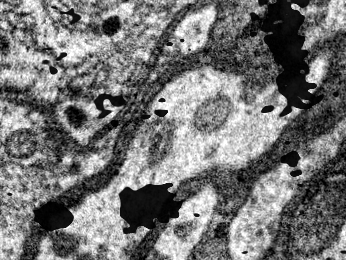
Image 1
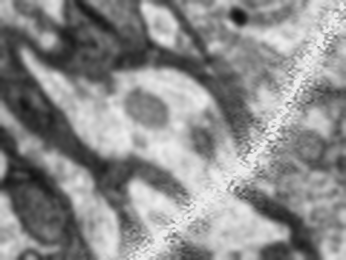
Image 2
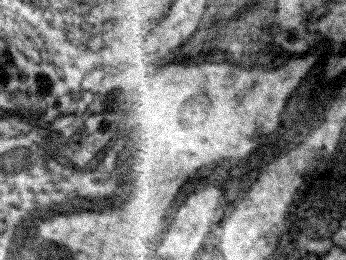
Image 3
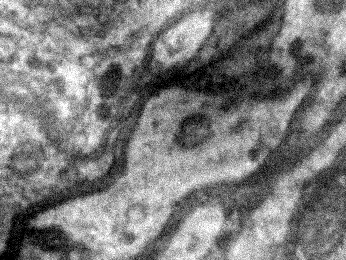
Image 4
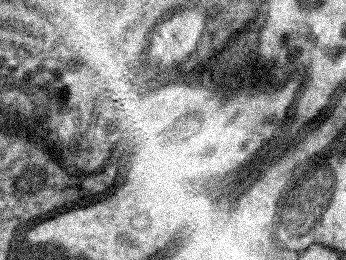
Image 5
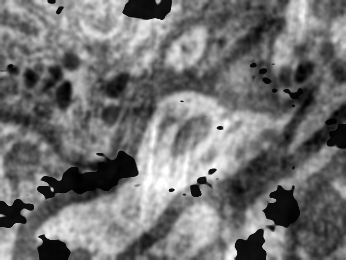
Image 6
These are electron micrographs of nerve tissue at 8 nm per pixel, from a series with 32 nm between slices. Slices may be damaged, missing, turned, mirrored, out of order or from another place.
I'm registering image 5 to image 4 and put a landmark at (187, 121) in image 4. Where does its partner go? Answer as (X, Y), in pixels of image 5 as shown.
(183, 117)

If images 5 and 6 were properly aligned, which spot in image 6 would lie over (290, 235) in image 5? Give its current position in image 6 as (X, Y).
(309, 254)

